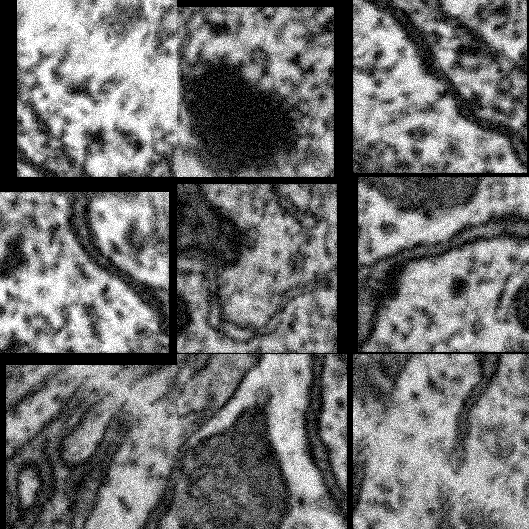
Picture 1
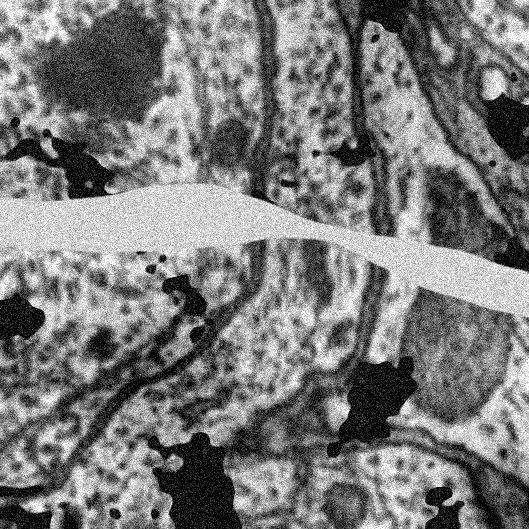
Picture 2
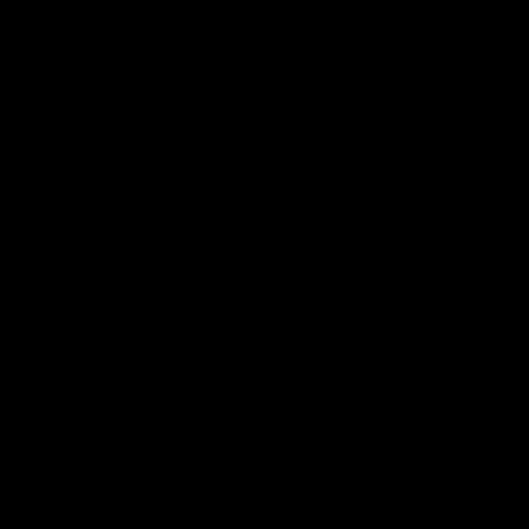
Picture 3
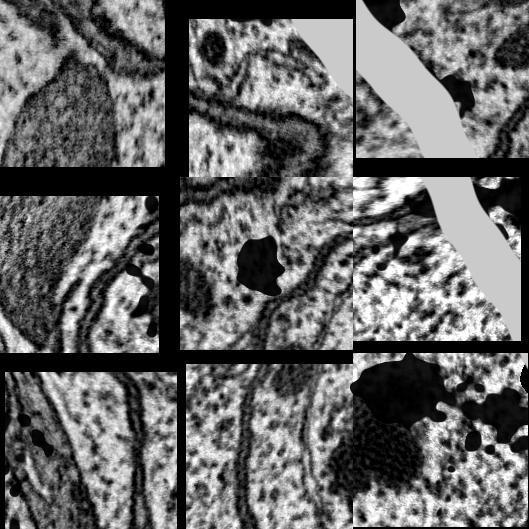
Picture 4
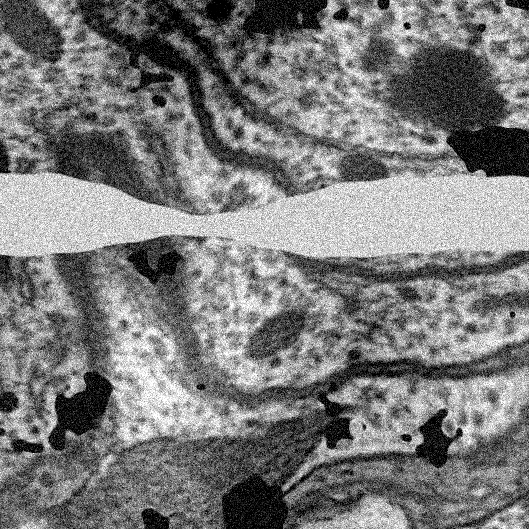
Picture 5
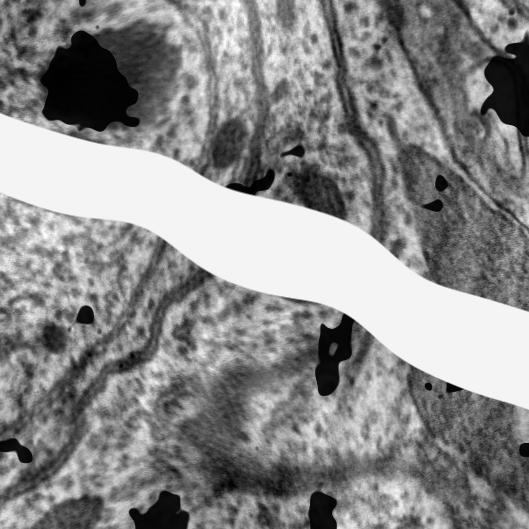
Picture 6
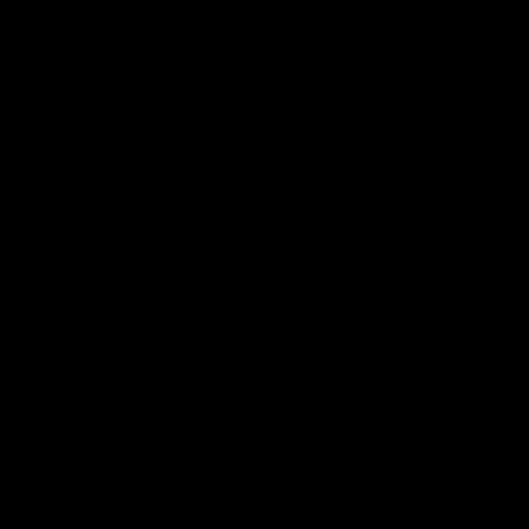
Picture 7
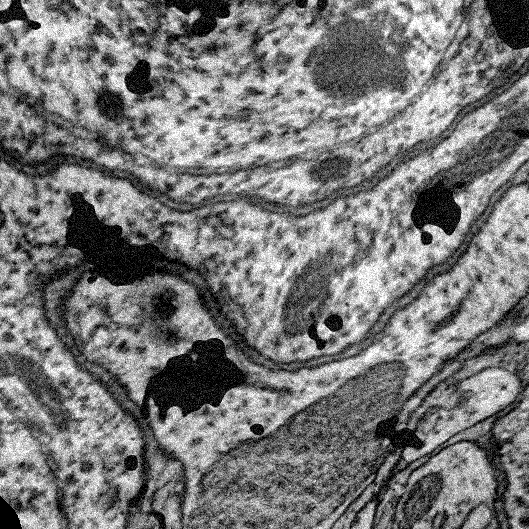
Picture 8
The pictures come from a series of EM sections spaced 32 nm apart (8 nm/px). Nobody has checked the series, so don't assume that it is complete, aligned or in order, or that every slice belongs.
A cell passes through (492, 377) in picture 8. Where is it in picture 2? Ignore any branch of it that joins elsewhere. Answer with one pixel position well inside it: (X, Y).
(492, 82)

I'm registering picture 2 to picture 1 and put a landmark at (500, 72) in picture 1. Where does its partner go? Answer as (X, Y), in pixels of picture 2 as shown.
(35, 439)

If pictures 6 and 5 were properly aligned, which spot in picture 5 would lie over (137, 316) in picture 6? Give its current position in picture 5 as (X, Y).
(253, 127)

